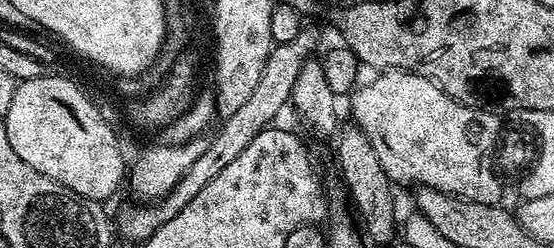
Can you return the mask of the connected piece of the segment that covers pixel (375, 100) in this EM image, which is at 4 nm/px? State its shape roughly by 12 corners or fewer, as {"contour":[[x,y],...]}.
{"contour":[[410,71],[352,92],[394,184],[500,204],[503,119]]}

